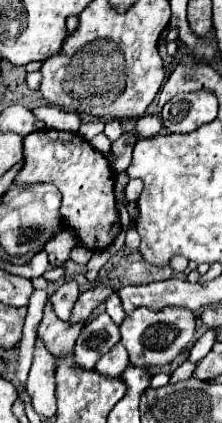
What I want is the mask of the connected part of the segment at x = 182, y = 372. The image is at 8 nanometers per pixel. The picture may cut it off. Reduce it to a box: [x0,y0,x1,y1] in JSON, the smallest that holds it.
[171,363,195,383]

